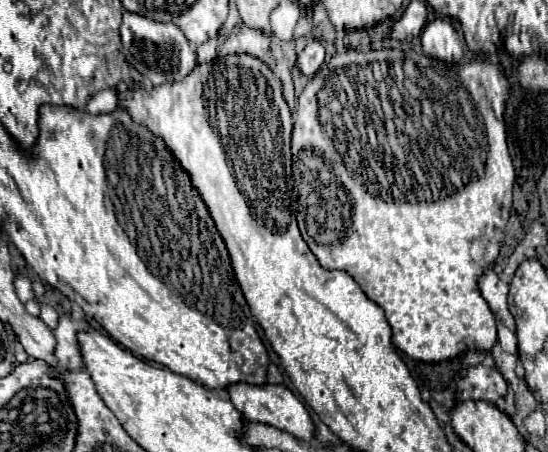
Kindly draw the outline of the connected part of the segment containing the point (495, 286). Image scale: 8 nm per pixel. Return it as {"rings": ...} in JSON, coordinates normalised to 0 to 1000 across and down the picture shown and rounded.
{"rings":[[[891,595],[880,617],[876,617],[876,648],[880,657],[891,666],[894,684],[901,688],[901,697],[931,728],[942,732],[942,715],[934,692],[927,688],[927,631],[920,622],[909,617],[909,608],[901,604],[901,595]]]}

